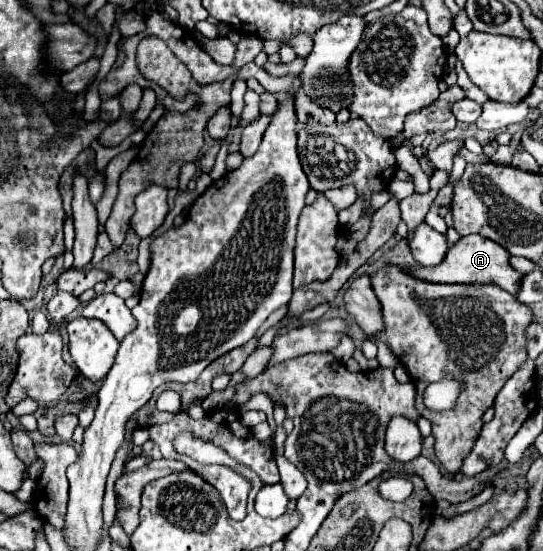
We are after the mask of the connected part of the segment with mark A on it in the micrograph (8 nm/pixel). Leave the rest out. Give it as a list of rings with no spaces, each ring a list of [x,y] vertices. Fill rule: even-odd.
[[[470,234],[460,238],[456,244],[452,244],[444,256],[444,260],[438,266],[414,266],[414,268],[404,268],[410,276],[418,280],[428,280],[428,282],[440,282],[440,284],[484,284],[484,282],[494,282],[500,288],[508,290],[510,294],[518,294],[518,274],[510,262],[508,262],[508,252],[498,246],[496,242],[482,238],[480,234]]]

